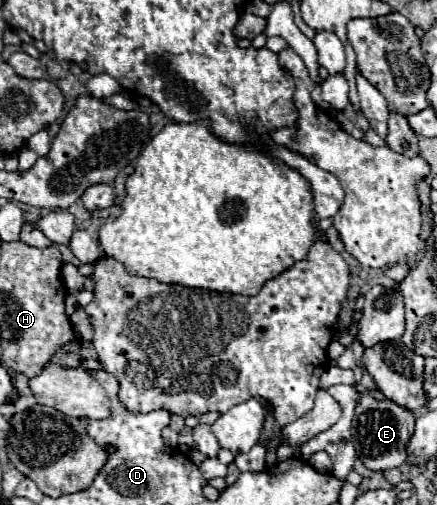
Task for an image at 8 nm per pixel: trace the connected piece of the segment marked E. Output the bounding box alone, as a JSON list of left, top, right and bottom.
[350,395,418,471]

